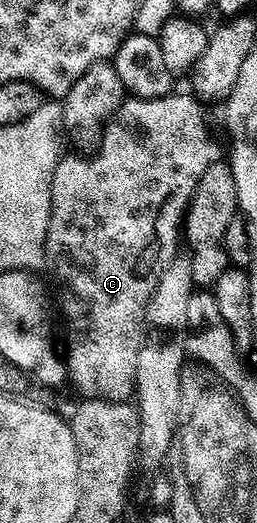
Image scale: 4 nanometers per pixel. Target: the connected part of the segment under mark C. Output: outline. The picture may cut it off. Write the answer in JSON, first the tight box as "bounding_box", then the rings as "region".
{"bounding_box":[43,90,219,400],"region":[[[179,90],[172,91],[169,96],[162,96],[161,98],[153,98],[152,100],[146,100],[140,96],[131,96],[124,99],[123,105],[117,111],[115,111],[106,124],[103,126],[103,136],[100,137],[97,147],[90,154],[75,154],[79,156],[67,156],[64,155],[60,159],[59,164],[55,167],[55,173],[53,174],[53,182],[51,183],[51,217],[49,218],[49,226],[47,227],[47,237],[45,238],[45,250],[43,255],[45,257],[46,271],[51,271],[53,279],[59,283],[59,292],[63,295],[63,316],[67,319],[67,352],[65,351],[65,363],[67,365],[67,374],[70,383],[75,383],[75,388],[80,393],[78,394],[83,398],[90,398],[93,400],[127,400],[135,391],[135,375],[137,374],[137,354],[141,354],[145,343],[145,337],[148,335],[149,329],[147,326],[147,307],[149,302],[153,298],[153,290],[157,286],[157,282],[161,278],[163,269],[167,267],[168,263],[176,259],[177,253],[175,251],[181,248],[181,221],[187,214],[187,207],[189,202],[193,198],[193,190],[197,190],[197,182],[201,182],[201,174],[205,174],[205,170],[210,164],[216,163],[219,150],[211,141],[211,136],[207,133],[207,124],[203,121],[203,108],[204,105],[200,103],[194,95],[179,92]]]}

